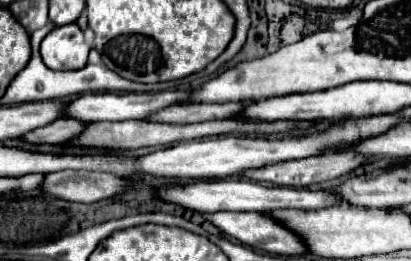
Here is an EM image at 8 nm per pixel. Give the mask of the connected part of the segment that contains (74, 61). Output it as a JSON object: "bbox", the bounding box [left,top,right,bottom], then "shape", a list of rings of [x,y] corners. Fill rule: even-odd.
{"bbox":[40,24,90,70],"shape":[[[76,24],[56,26],[42,40],[40,54],[46,66],[54,70],[76,70],[86,66],[90,46],[84,42],[84,34]]]}

